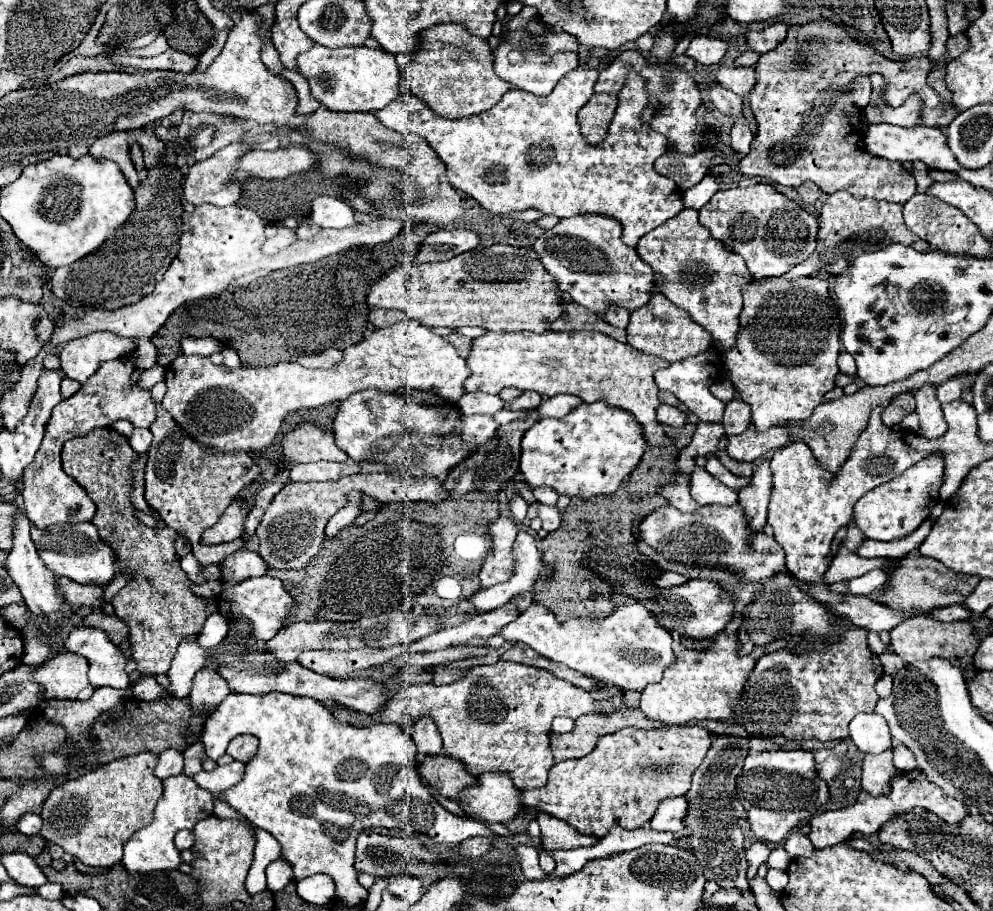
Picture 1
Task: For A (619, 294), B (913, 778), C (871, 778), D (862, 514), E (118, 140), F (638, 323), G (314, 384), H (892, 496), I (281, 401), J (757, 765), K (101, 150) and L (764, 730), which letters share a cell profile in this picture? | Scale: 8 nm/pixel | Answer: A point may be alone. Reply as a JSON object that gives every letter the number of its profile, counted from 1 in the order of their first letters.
{"A":1,"B":2,"C":3,"D":4,"E":5,"F":6,"G":7,"H":4,"I":7,"J":8,"K":5,"L":9}

